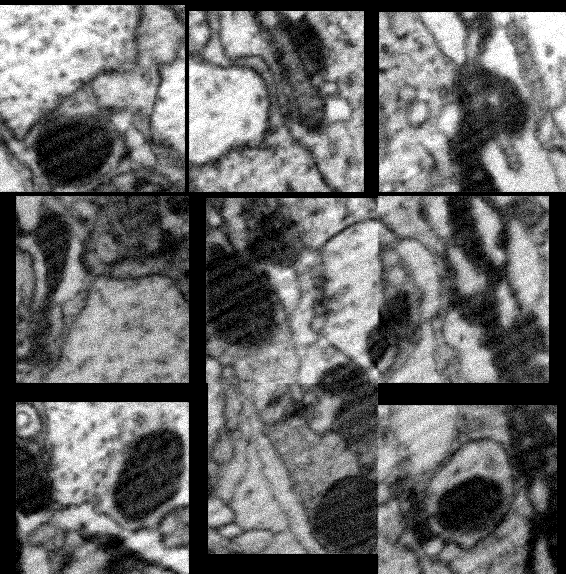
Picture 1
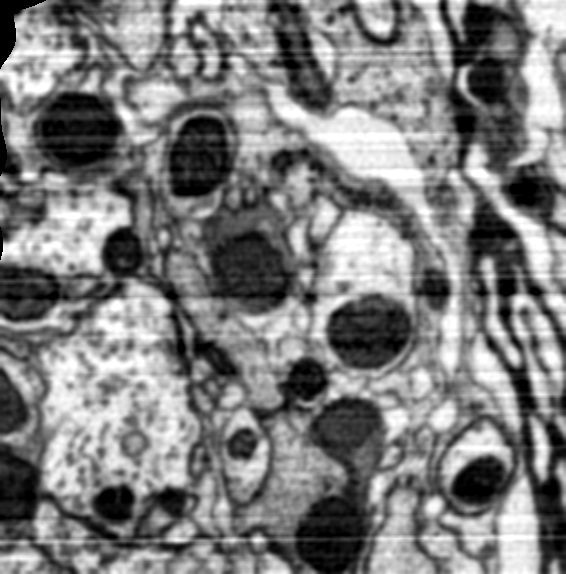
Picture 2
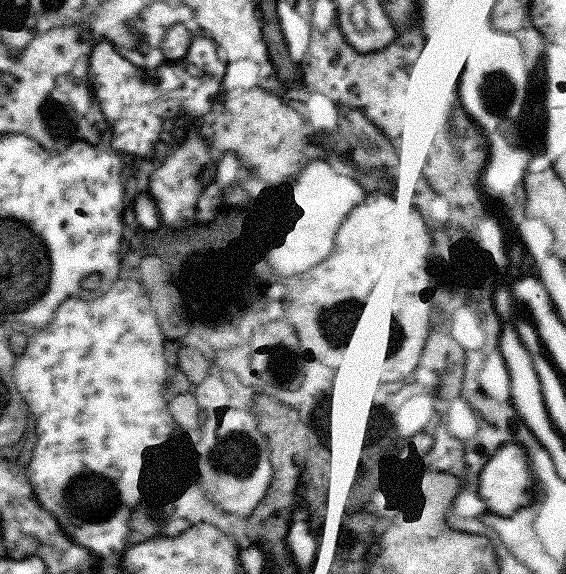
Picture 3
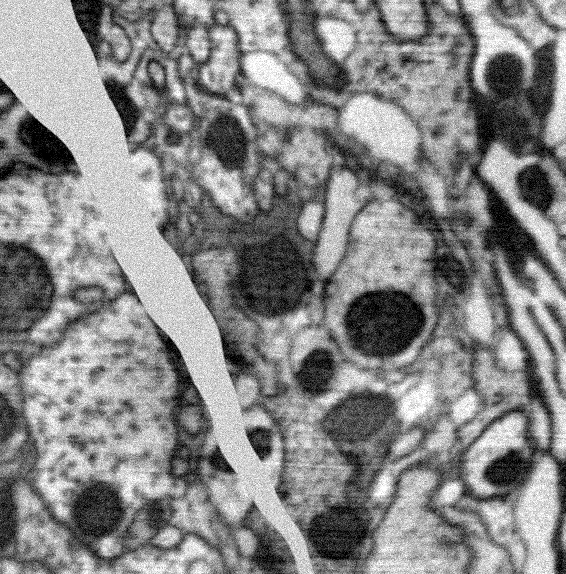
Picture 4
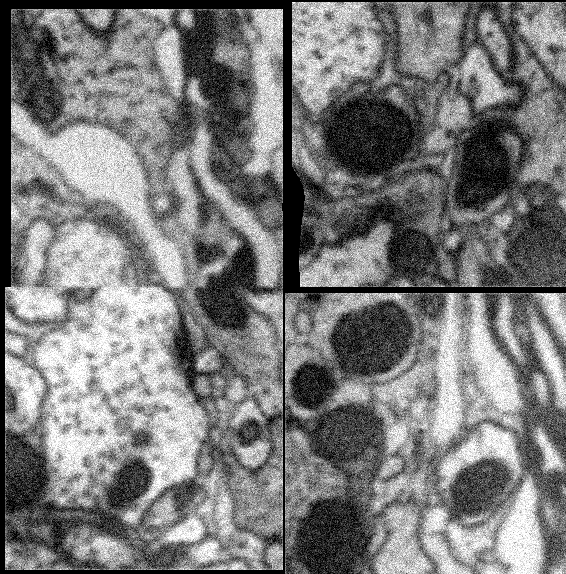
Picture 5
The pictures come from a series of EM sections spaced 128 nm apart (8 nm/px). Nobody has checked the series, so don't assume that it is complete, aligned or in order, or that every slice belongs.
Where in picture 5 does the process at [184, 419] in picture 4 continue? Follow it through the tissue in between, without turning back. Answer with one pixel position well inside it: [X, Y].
[202, 388]

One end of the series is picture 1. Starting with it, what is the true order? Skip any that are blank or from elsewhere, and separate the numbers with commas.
1, 5, 2, 4, 3

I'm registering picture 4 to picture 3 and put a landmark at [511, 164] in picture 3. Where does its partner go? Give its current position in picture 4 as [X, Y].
[509, 153]

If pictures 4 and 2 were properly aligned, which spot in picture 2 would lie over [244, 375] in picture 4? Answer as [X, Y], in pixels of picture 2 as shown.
[230, 381]

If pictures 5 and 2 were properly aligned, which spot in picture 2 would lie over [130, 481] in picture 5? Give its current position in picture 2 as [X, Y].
[126, 486]

